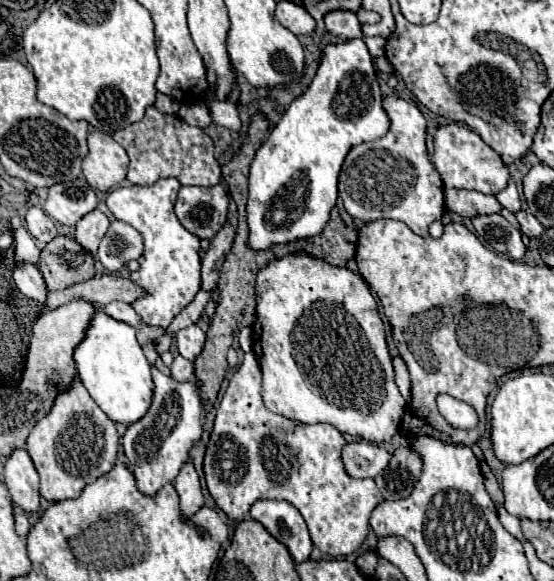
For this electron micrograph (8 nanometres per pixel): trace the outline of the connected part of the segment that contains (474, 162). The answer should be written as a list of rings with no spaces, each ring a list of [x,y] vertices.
[[[457,122],[441,126],[437,130],[433,166],[441,174],[445,188],[467,188],[484,194],[497,194],[497,190],[503,190],[509,180],[509,170],[503,164],[501,156],[493,148],[489,148],[473,130]]]

